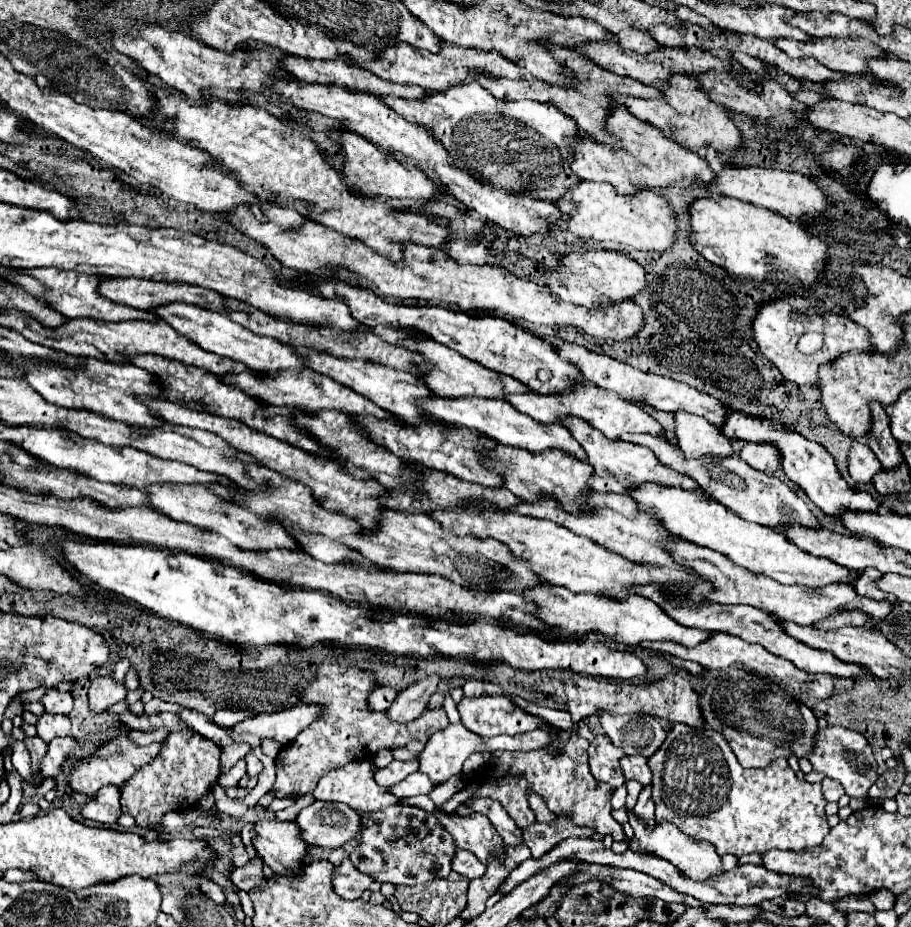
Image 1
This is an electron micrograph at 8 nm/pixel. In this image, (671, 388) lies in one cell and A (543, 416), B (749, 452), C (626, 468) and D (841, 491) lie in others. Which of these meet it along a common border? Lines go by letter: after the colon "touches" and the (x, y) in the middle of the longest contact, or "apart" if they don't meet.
A: touches (613, 391)
B: apart
C: apart
D: touches (724, 418)

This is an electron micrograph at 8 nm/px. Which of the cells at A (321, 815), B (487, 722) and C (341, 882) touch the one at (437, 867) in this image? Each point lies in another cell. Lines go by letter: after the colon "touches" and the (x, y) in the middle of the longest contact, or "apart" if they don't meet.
A: touches (362, 827)
B: apart
C: touches (359, 869)

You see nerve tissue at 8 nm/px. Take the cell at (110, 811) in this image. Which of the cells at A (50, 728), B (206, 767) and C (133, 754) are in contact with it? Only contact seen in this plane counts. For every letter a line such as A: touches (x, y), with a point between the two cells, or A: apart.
A: apart
B: touches (119, 800)
C: touches (107, 784)

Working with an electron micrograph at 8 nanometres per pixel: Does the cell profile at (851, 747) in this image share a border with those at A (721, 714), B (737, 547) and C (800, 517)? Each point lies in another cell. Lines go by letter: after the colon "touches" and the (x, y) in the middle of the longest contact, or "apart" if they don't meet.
A: touches (814, 743)
B: apart
C: apart

